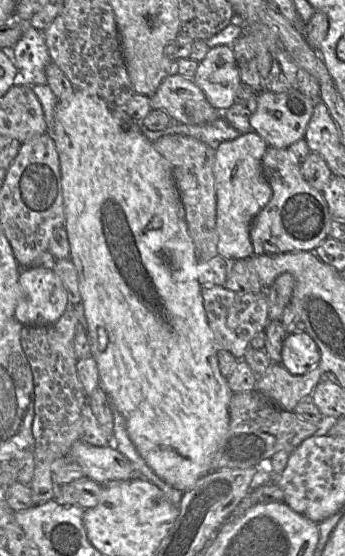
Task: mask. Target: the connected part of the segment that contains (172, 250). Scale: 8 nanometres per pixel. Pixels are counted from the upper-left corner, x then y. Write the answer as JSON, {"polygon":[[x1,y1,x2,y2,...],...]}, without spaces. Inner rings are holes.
{"polygon":[[75,90,71,98,58,100,55,110,52,136,60,162,65,228,67,232,70,260,78,276,84,314,88,325,90,356,94,358,99,372,99,387,106,393,111,406,123,415,127,432,140,456,162,480,185,493,213,470,213,458,229,428,229,404,232,390,227,378,219,368,218,346,209,326,202,297,202,285,198,281,198,258,194,242,188,232,185,211,175,184,171,165,154,148,141,131,141,121,133,119,124,107,113,105,99,97]]}

